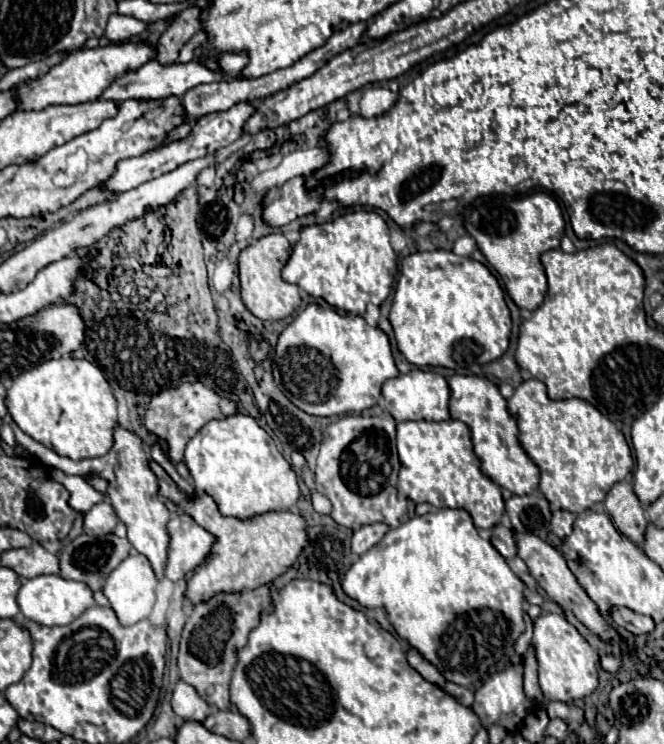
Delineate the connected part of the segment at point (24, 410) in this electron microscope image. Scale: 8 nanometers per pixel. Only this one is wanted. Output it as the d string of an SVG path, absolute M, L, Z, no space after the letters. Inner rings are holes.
M86 359L46 361L18 375L8 389L6 405L26 435L72 461L102 457L114 443L112 435L118 427L116 399L102 371ZM62 411L64 425L60 423Z

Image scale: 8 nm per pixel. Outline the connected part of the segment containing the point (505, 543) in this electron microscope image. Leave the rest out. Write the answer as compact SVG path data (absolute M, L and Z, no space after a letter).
M496 525L492 529L492 537L490 543L506 557L506 559L514 559L516 557L516 537L514 531L504 527L504 525Z

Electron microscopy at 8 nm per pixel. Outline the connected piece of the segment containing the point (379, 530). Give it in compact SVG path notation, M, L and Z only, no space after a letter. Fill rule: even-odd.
M374 523L374 525L366 525L362 529L358 529L352 537L352 551L362 555L366 553L370 547L374 547L388 531L388 525L384 523Z

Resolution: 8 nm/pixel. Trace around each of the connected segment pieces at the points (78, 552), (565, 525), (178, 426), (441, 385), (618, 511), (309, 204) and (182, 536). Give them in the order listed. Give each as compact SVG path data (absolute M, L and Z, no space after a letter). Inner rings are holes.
M114 533L104 535L102 539L92 537L92 535L80 535L72 543L68 543L64 547L64 551L60 553L60 575L64 579L82 581L92 591L98 591L104 587L106 577L120 565L120 561L124 561L130 555L130 549L132 549L132 545L128 543L128 539L122 539Z
M554 511L552 515L552 533L560 539L566 539L572 531L572 523L574 523L576 515L570 511Z
M194 381L162 389L162 393L154 395L146 407L144 425L158 441L162 441L168 459L172 463L182 463L182 453L186 449L186 443L190 441L190 437L194 437L194 433L198 433L198 429L202 429L202 425L206 425L206 421L218 417L230 417L236 413L238 407L234 405L234 401L220 397L218 393L214 393L214 389L202 385L200 381Z
M412 369L406 375L398 375L394 379L388 379L382 385L382 397L384 397L384 407L388 413L400 423L400 421L448 421L450 411L448 411L448 401L450 401L450 387L448 381L434 371L422 371L422 369Z
M620 481L616 483L606 501L604 507L612 519L612 523L616 525L616 529L628 537L634 545L642 547L642 537L646 533L646 517L644 517L644 509L638 501L638 497L632 491L632 485L628 481Z
M294 177L290 181L286 181L284 185L280 187L274 187L266 193L266 197L262 199L262 221L270 227L282 227L282 225L288 225L290 221L294 221L296 217L302 217L302 215L308 215L308 213L314 213L318 207L320 207L320 201L322 201L322 189L314 189L314 191L308 191L304 187L304 181L306 177Z
M186 513L170 519L168 531L170 531L170 549L166 577L178 581L204 563L204 559L210 555L216 537L202 529Z

